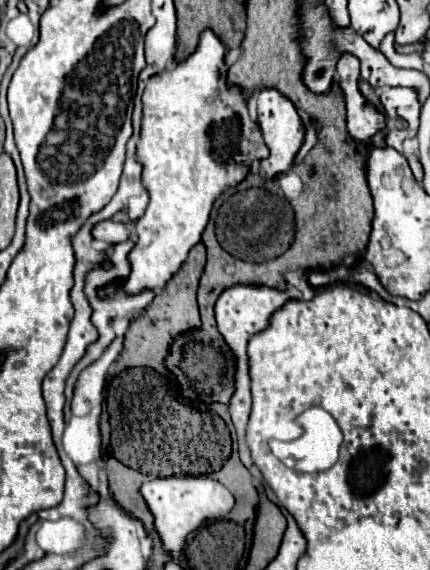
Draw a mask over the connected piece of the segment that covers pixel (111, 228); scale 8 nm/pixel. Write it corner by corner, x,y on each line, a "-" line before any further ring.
102,221
94,227
94,237
102,243
108,245
116,245
122,243
126,239
130,239
130,229
124,223
116,223
116,221

